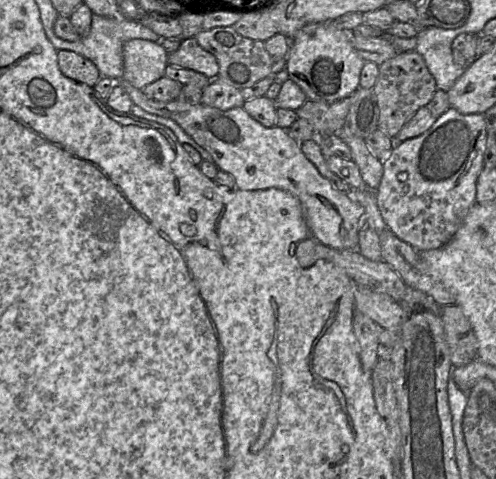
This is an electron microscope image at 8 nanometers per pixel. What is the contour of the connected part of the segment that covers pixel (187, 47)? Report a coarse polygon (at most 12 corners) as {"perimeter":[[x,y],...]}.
{"perimeter":[[195,37],[181,41],[168,54],[168,64],[215,79],[216,57]]}

